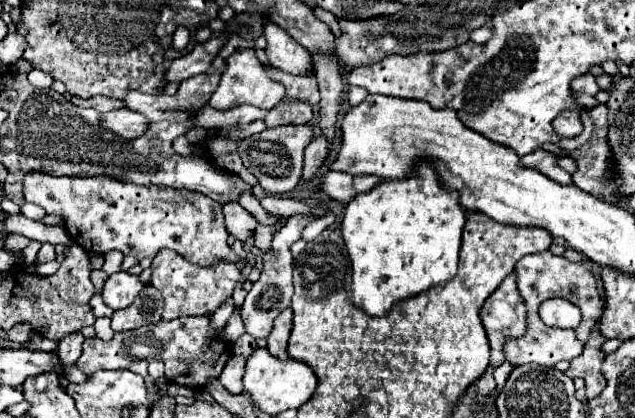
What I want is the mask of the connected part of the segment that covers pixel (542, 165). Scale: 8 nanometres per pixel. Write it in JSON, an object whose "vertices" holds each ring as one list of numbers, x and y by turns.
{"vertices":[[537,149,537,151,529,153,529,155,523,155,521,157,521,165,541,171,543,175,547,175,549,179,553,179,553,181,557,181,561,185,569,185,571,183,571,175,557,165,557,157,553,153,549,153,549,151]]}

